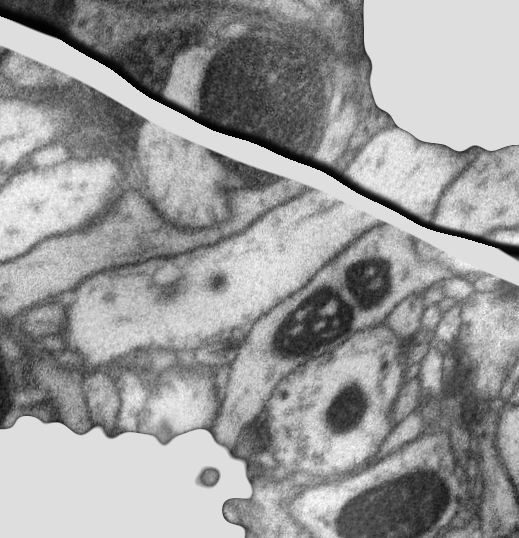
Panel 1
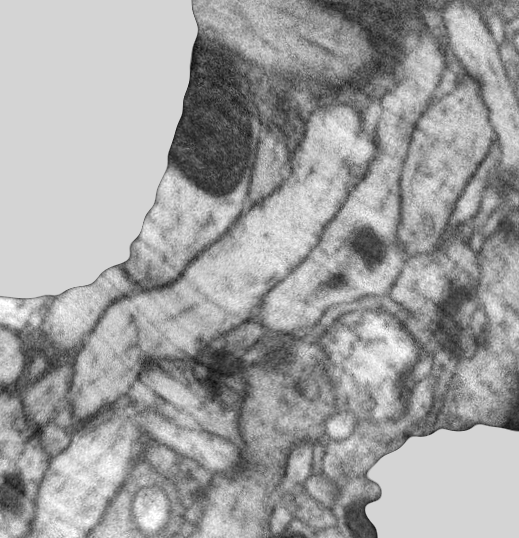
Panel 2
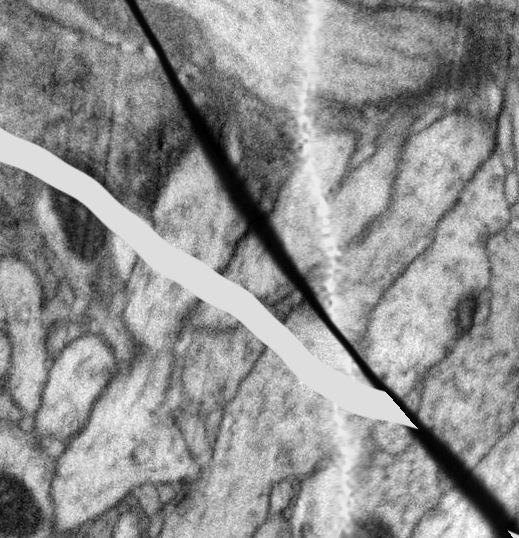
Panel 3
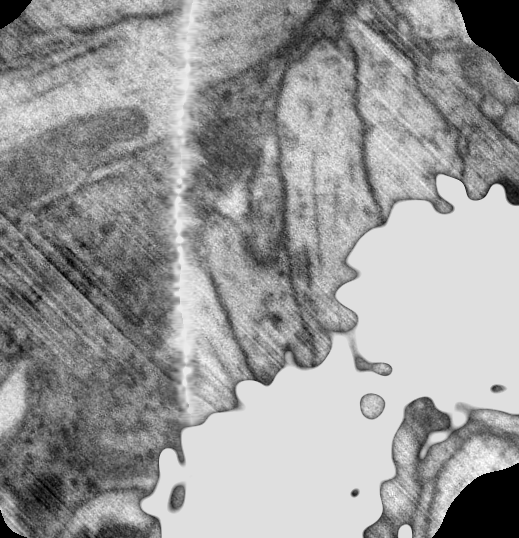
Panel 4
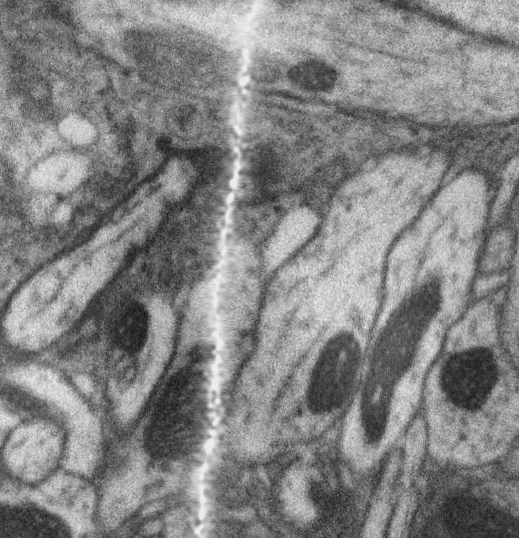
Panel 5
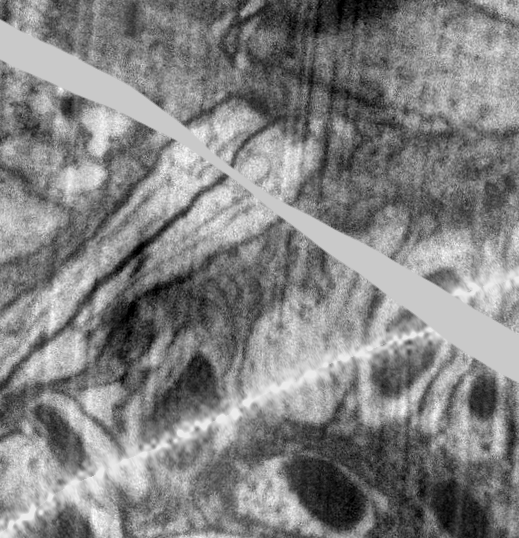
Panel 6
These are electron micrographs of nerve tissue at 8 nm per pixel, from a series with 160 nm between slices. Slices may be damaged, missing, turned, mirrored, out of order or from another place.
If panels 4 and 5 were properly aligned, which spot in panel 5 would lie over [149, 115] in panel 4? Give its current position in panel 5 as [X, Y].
[279, 75]

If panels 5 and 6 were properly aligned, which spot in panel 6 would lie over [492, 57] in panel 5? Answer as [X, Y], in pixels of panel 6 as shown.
[472, 36]

